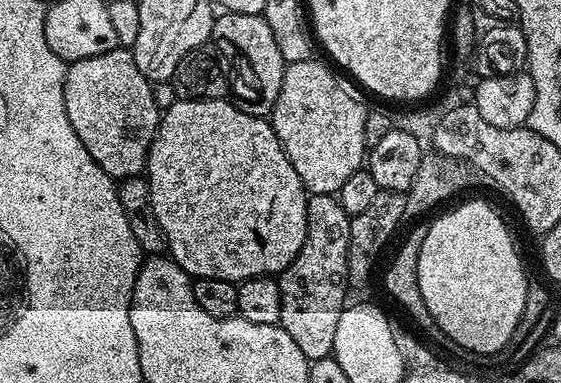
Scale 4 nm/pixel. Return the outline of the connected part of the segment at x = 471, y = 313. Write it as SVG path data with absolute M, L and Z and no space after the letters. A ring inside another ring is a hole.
M461 203L428 226L419 252L419 290L439 329L465 353L491 355L506 350L515 339L520 317L527 312L525 302L531 286L530 280L525 280L525 267L508 225L495 208L485 203Z

